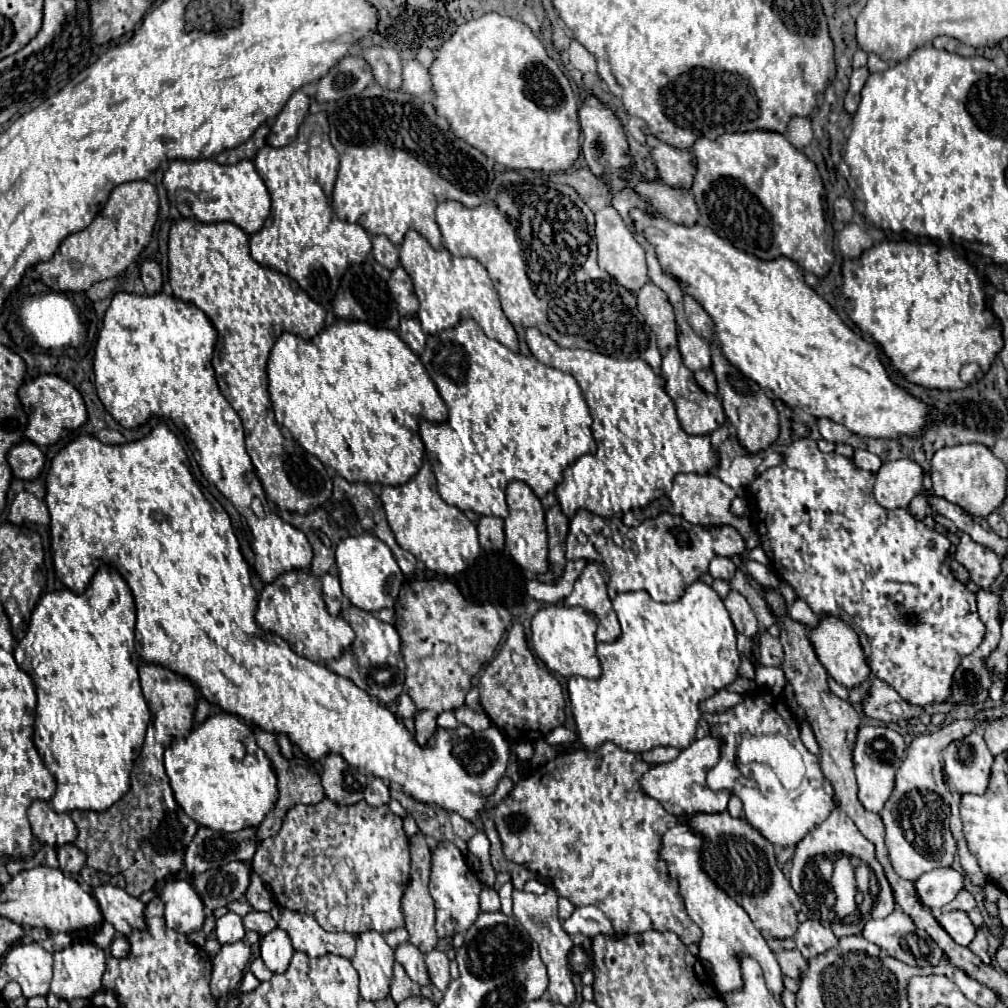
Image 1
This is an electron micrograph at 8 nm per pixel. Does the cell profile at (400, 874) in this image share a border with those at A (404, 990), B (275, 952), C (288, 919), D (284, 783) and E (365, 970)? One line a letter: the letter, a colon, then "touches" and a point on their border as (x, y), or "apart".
A: apart
B: apart
C: touches (316, 920)
D: touches (286, 815)
E: touches (370, 930)

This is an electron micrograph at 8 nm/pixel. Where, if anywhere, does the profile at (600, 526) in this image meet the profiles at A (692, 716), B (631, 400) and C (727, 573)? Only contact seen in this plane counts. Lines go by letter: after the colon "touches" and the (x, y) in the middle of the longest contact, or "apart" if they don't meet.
A: touches (653, 598)
B: touches (595, 513)
C: touches (717, 556)

